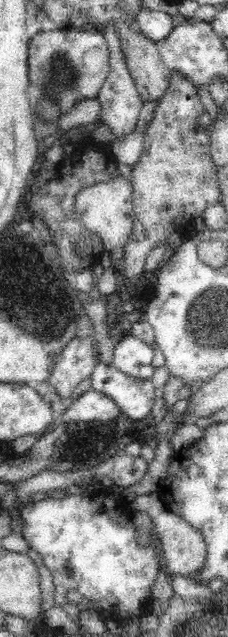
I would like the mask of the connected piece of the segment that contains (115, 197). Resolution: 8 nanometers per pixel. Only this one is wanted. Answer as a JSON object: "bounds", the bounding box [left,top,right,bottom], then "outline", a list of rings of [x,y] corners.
{"bounds":[74,174,135,252],"outline":[[[121,174],[111,177],[106,182],[83,187],[75,195],[74,207],[75,215],[84,224],[84,227],[101,236],[105,250],[111,252],[117,247],[124,247],[128,242],[135,212],[132,202],[132,183]]]}

